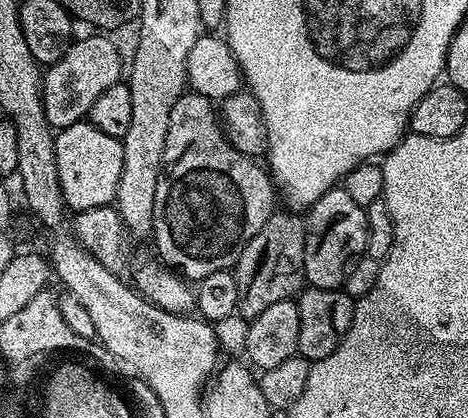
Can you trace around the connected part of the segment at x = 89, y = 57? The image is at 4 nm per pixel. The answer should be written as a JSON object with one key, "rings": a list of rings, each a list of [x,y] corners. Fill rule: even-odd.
{"rings":[[[88,34],[92,35],[77,38],[68,52],[58,62],[47,64],[43,72],[42,105],[46,109],[46,121],[53,129],[81,122],[101,93],[110,89],[110,85],[121,82],[119,49],[104,36],[107,34]]]}

